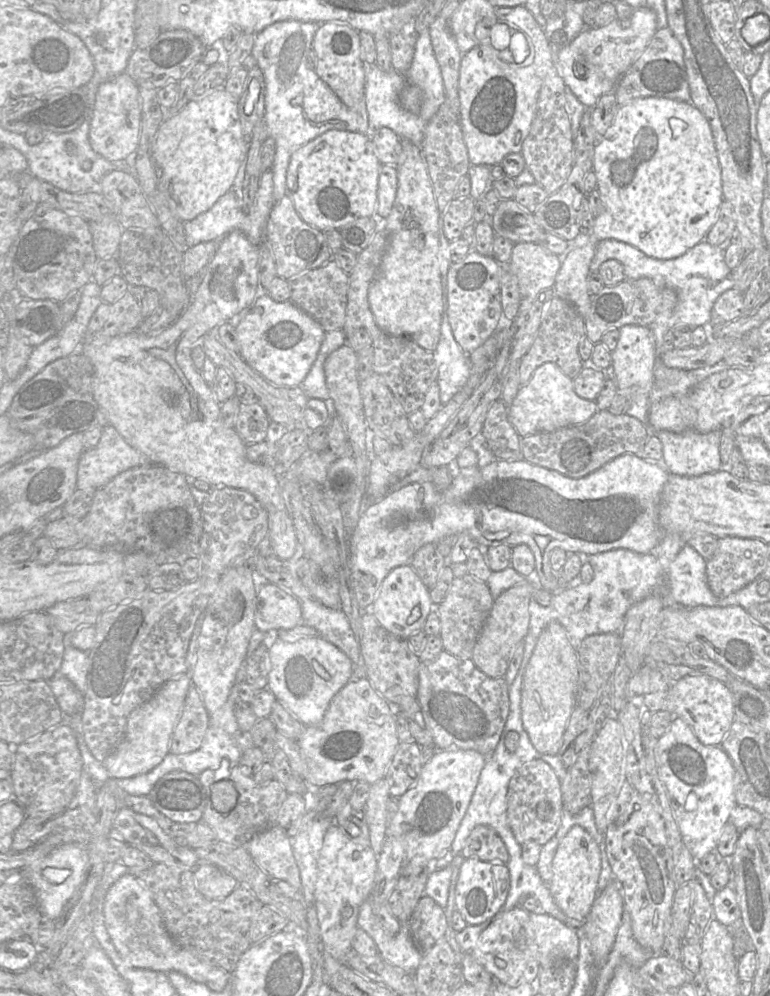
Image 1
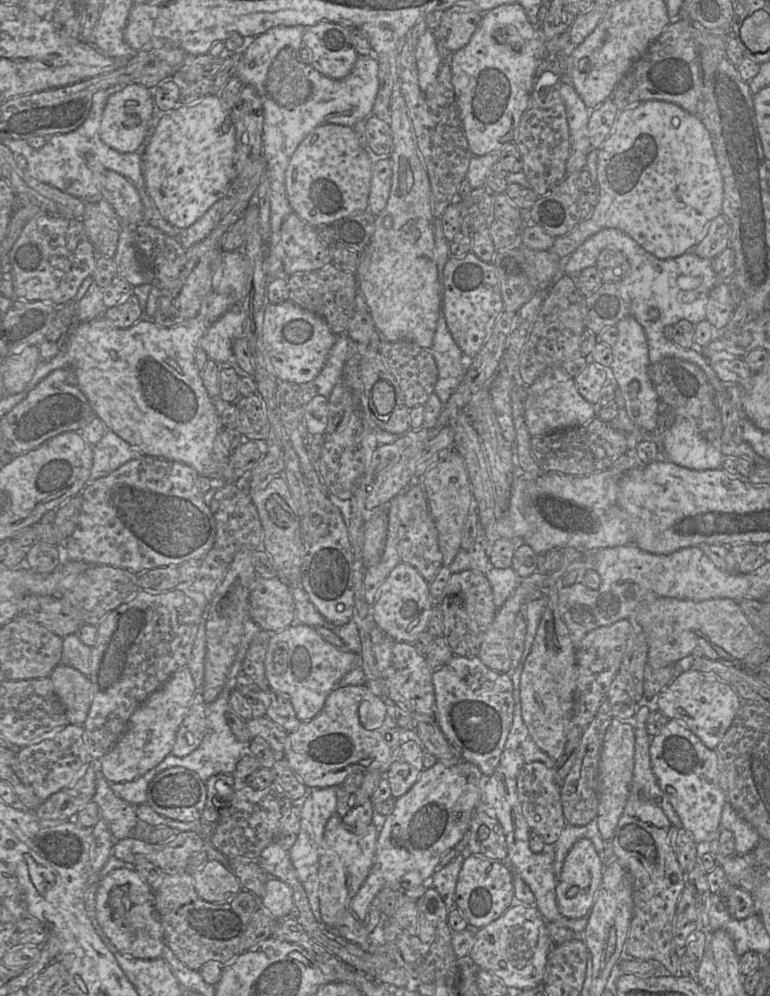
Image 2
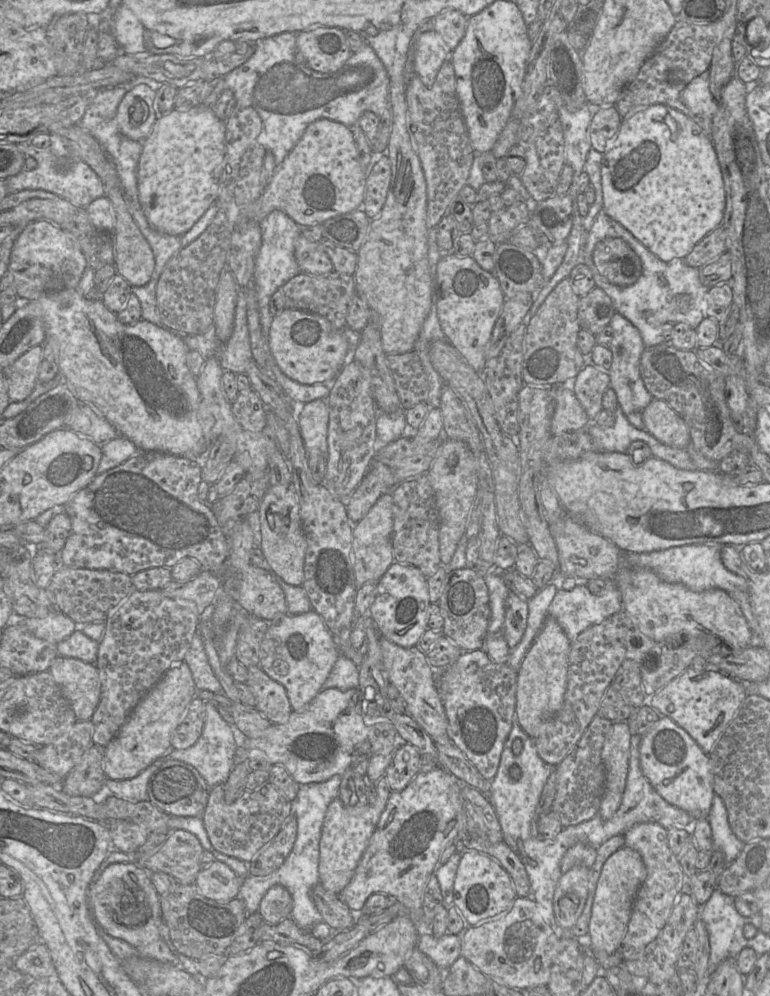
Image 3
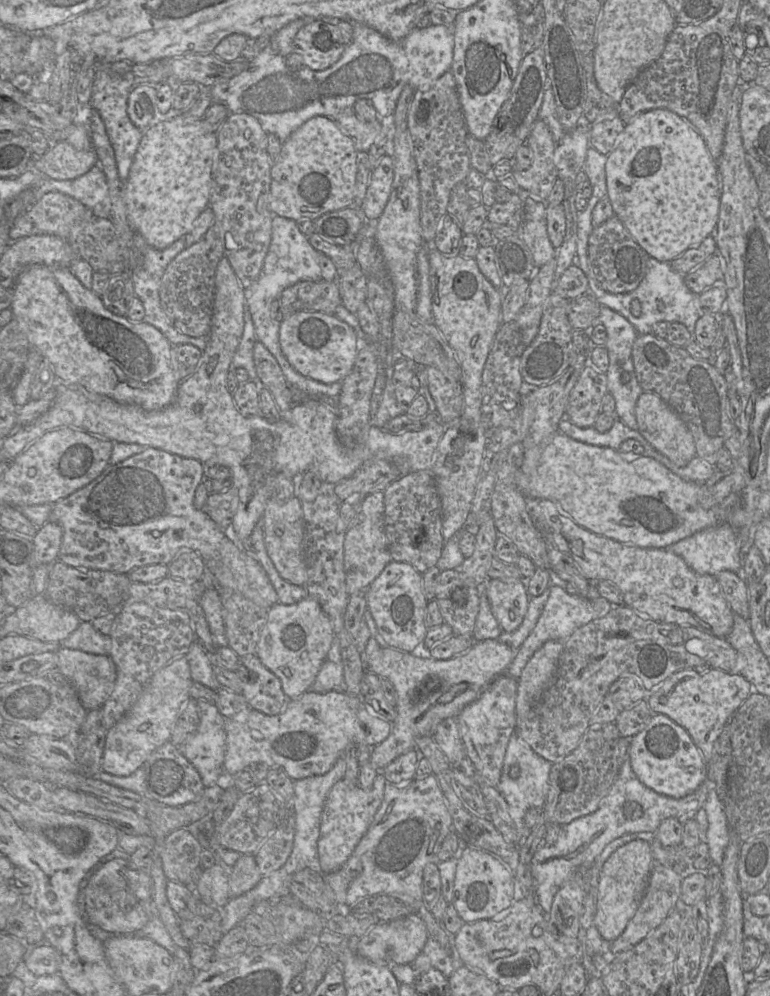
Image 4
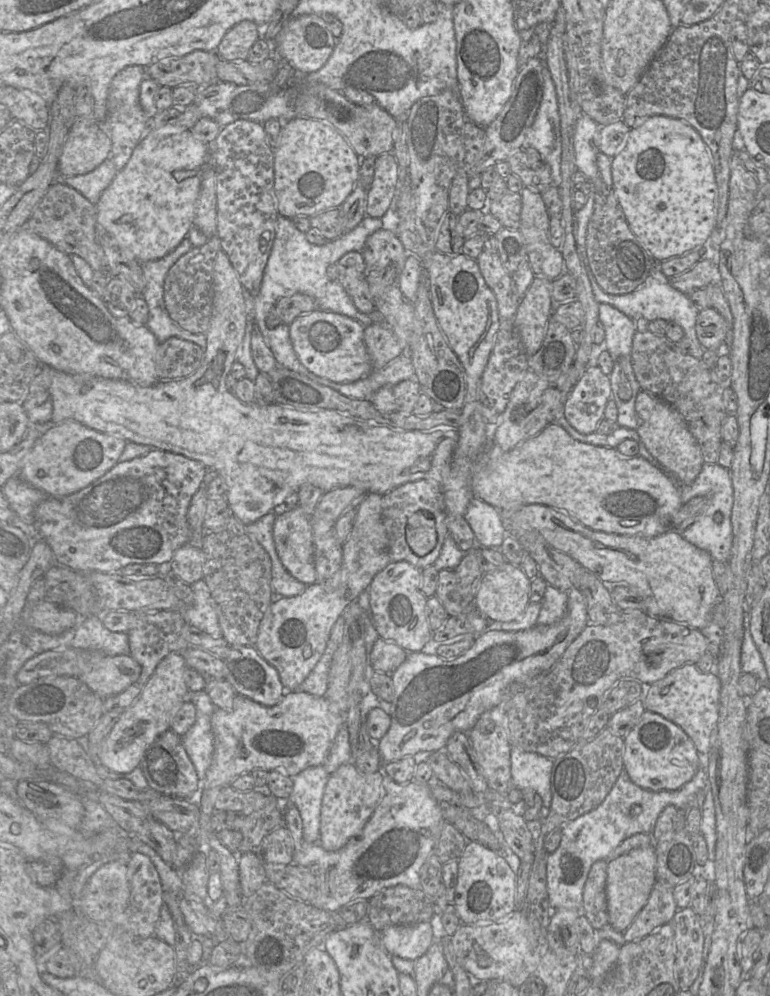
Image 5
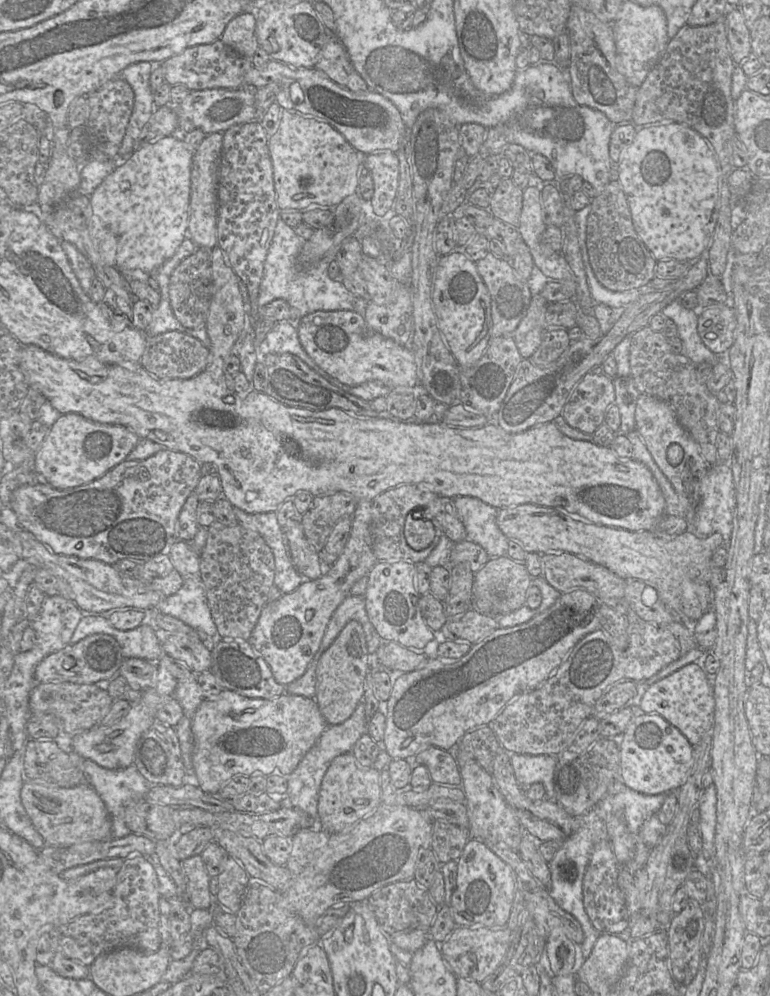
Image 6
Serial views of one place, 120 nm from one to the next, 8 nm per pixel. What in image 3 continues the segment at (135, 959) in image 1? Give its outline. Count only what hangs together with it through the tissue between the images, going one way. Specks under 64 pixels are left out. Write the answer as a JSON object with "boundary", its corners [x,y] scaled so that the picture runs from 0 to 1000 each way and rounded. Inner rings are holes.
{"boundary":[[[179,866],[140,868],[118,892],[117,902],[119,918],[140,939],[161,944],[173,951],[208,943],[208,900],[196,886],[195,877]]]}

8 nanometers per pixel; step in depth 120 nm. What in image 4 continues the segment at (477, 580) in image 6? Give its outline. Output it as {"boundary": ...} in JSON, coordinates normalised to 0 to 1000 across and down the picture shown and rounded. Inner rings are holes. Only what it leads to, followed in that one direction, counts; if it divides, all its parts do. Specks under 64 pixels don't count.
{"boundary":[[[634,581],[632,600],[638,613],[653,635],[668,635],[678,626],[688,598],[683,582],[656,584]]]}

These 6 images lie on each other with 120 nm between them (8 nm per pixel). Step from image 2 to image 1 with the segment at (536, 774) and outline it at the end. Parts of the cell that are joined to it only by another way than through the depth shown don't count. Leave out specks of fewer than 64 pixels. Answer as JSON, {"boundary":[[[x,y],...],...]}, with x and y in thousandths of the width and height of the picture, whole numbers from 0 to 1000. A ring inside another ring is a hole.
{"boundary":[[[704,762],[686,764],[670,773],[660,789],[658,819],[673,846],[692,843],[705,849],[723,836],[732,812],[729,787],[718,771]]]}

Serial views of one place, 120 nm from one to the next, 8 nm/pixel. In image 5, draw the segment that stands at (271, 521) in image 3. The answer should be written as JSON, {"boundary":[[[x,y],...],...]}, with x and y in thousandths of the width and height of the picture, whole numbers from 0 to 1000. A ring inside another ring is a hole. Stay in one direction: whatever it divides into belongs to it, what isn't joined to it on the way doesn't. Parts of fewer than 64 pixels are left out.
{"boundary":[[[390,508],[358,518],[355,541],[370,571],[396,587],[410,584],[404,520]]]}

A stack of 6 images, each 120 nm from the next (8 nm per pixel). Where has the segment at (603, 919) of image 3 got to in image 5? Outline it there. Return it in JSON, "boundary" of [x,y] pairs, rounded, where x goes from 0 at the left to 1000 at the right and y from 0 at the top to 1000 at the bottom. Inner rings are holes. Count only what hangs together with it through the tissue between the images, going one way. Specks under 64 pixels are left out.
{"boundary":[[[851,846],[817,854],[790,865],[787,904],[790,927],[800,935],[810,936],[840,907],[852,886]]]}

